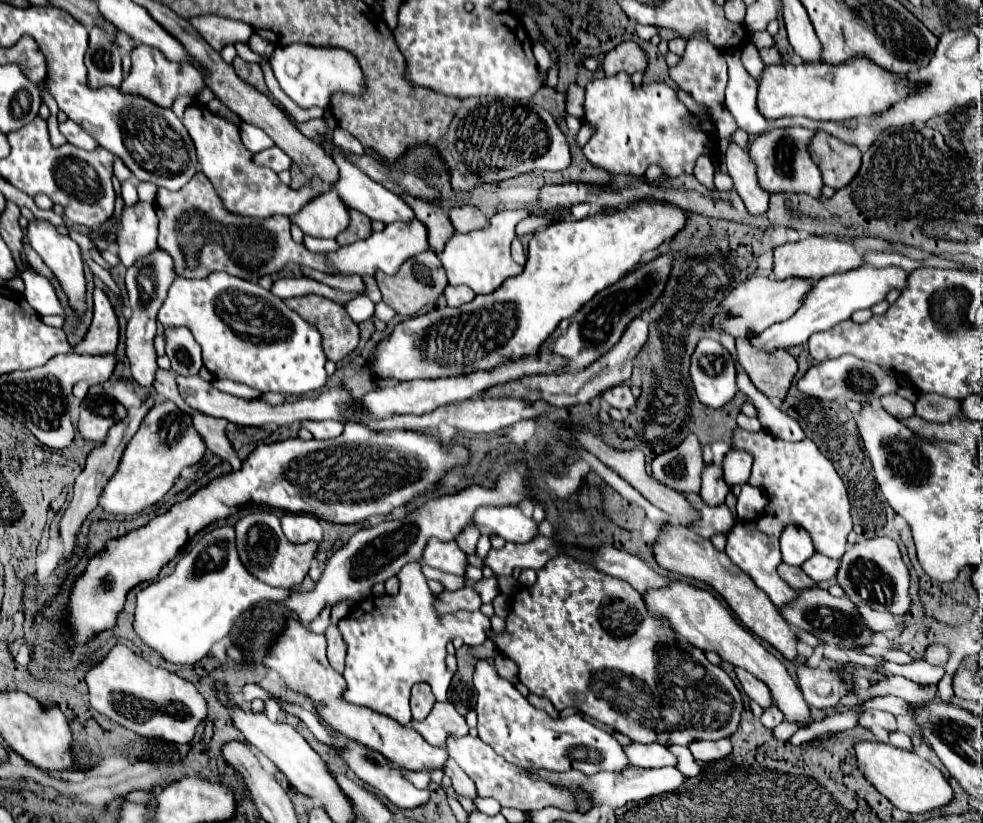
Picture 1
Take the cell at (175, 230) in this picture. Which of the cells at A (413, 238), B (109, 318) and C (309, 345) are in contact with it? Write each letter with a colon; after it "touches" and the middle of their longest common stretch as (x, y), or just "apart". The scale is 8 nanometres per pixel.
A: touches (326, 262)
B: apart
C: touches (218, 271)

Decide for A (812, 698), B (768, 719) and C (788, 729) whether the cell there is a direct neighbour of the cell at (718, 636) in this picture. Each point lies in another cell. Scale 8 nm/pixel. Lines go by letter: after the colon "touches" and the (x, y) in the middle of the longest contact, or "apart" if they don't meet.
A: touches (801, 692)
B: touches (779, 709)
C: touches (793, 720)

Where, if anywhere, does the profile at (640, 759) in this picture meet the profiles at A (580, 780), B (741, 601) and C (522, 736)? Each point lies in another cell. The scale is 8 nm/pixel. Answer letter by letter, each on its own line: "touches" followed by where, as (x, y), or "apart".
A: touches (651, 767)
B: apart
C: touches (625, 754)

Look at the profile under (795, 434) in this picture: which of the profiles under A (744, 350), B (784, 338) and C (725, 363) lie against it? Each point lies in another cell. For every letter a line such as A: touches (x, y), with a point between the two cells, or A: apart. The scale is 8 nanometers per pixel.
A: touches (755, 386)
B: apart
C: touches (736, 375)

